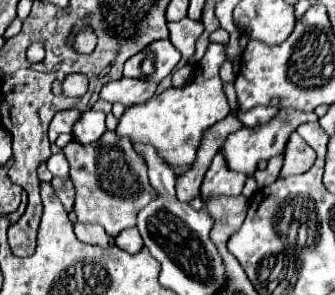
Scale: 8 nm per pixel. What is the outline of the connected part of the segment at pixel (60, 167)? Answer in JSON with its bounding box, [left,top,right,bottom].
[48,153,68,179]

